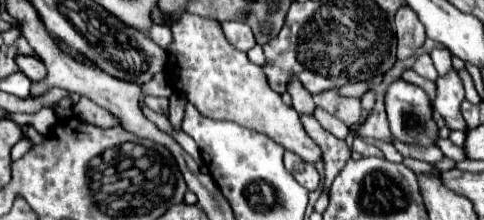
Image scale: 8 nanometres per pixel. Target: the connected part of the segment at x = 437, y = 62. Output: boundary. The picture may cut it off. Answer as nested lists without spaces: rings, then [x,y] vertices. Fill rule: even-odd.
[[[436,48],[430,52],[432,60],[434,60],[434,66],[438,70],[438,74],[446,74],[450,68],[452,68],[452,54],[448,48]]]

